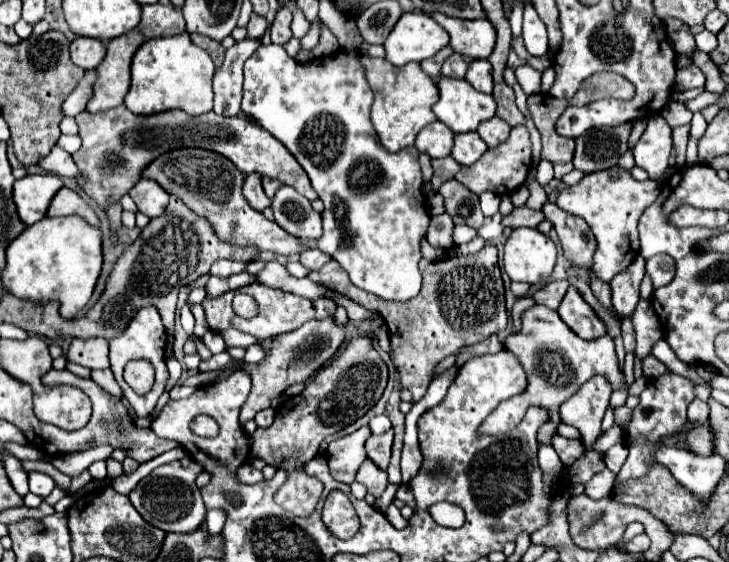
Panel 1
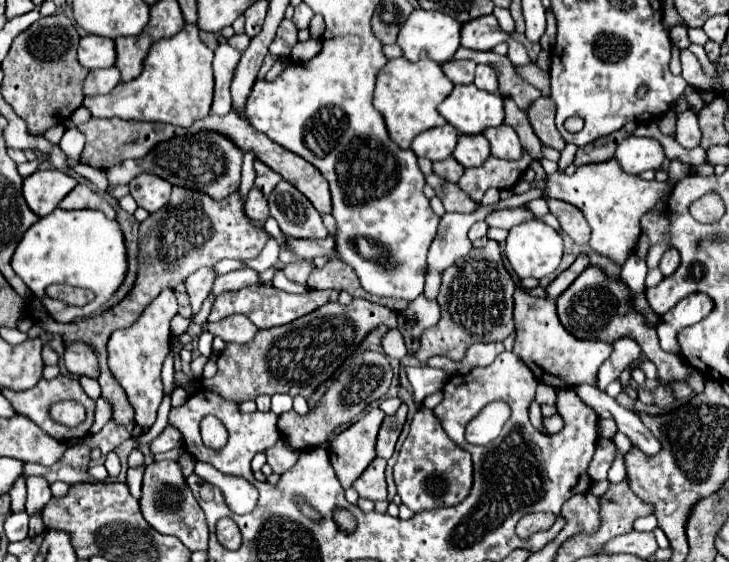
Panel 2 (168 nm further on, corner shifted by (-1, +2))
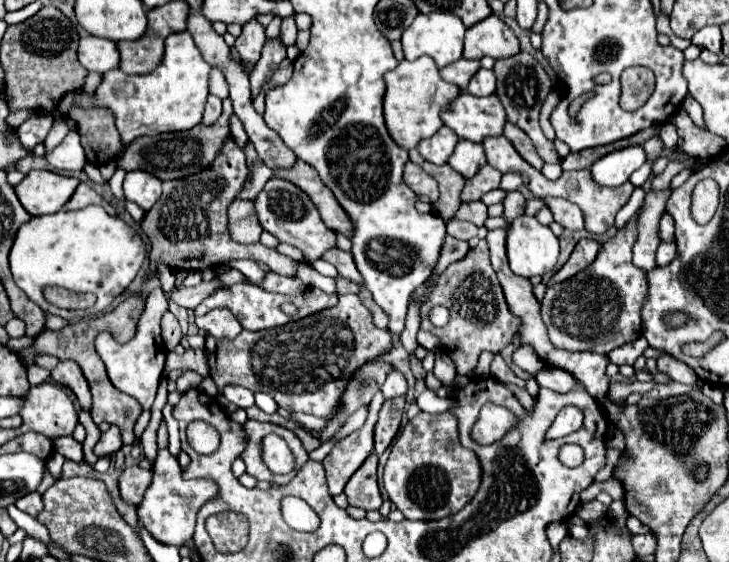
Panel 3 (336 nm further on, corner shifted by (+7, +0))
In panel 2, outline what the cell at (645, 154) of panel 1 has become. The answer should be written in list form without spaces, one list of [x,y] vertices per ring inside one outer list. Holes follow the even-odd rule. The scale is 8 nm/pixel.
[[[626,138],[616,152],[622,168],[630,174],[640,174],[644,170],[656,170],[664,162],[664,148],[656,138]]]

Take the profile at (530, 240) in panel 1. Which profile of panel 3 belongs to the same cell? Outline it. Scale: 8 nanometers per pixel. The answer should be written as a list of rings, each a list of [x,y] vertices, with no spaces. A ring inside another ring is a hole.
[[[520,216],[512,222],[508,228],[506,248],[510,270],[524,278],[550,272],[560,252],[558,238],[552,234],[552,230],[530,216]]]

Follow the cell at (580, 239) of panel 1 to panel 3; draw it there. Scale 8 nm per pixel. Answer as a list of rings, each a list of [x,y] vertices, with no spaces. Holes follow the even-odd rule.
[[[546,198],[546,206],[552,210],[554,220],[558,224],[562,224],[568,230],[582,230],[584,228],[584,218],[582,218],[582,210],[564,200],[564,198]]]

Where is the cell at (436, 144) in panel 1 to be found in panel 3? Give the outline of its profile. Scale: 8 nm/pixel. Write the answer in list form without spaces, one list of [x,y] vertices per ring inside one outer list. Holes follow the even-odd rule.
[[[442,126],[432,138],[422,140],[422,142],[418,144],[418,150],[420,150],[420,154],[422,154],[428,162],[442,166],[442,164],[448,162],[448,158],[450,158],[450,154],[454,152],[456,144],[458,144],[456,132],[452,132],[448,126]]]

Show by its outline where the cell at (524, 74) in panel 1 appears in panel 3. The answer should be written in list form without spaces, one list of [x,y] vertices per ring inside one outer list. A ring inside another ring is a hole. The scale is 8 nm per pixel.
[[[490,14],[486,20],[466,30],[464,58],[468,60],[480,60],[484,56],[500,60],[514,56],[518,52],[520,52],[520,42],[516,34],[496,14]]]

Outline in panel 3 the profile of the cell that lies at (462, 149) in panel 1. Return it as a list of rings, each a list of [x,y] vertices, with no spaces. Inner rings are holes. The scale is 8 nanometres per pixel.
[[[460,140],[454,154],[450,156],[448,164],[460,172],[464,178],[472,178],[484,164],[486,164],[486,154],[482,144],[474,144],[470,140]]]

